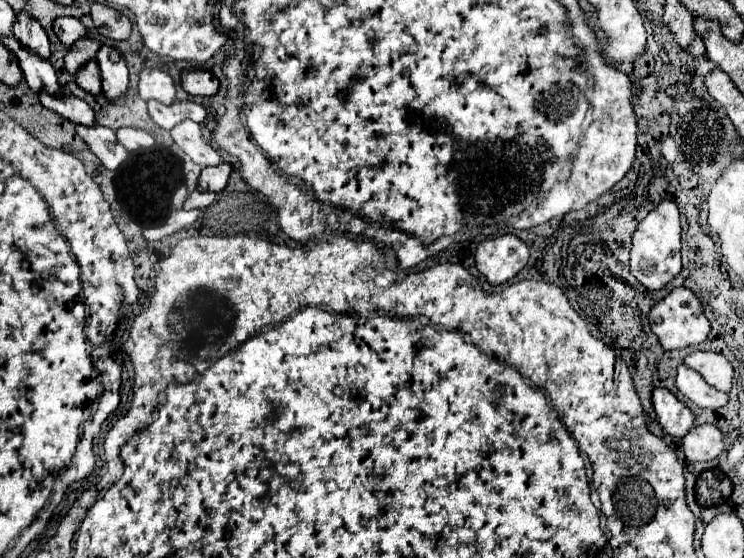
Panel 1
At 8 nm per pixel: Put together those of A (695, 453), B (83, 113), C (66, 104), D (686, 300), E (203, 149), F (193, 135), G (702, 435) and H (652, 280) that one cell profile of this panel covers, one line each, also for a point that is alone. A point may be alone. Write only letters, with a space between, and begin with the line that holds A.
A G
B C
D
E F
H

